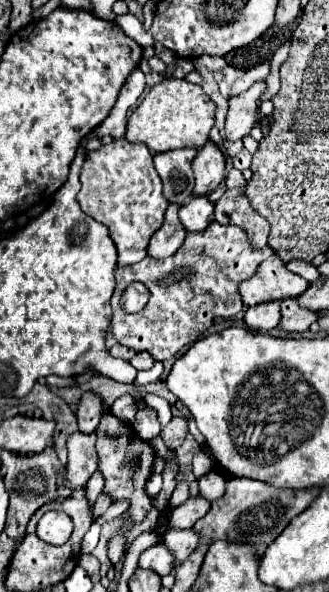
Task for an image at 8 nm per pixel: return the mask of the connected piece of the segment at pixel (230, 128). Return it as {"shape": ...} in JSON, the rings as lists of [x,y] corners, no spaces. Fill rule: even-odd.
{"shape":[[[254,82],[246,92],[230,98],[230,110],[226,116],[226,138],[242,140],[256,126],[256,114],[262,96],[268,90],[268,82]]]}

